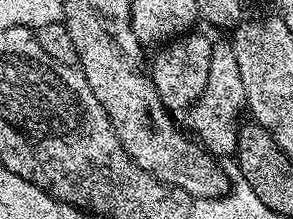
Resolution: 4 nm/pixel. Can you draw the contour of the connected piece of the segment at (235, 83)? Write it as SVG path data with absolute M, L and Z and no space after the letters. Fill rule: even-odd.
M213 44L206 87L186 113L189 123L192 124L191 132L198 138L199 144L217 158L224 159L227 153L228 156L235 154L236 140L242 124L240 116L245 116L247 104L246 87L242 87L242 71L238 71L238 59L234 59L231 44Z

